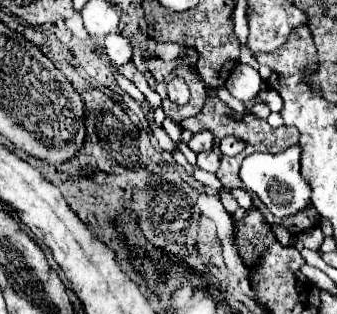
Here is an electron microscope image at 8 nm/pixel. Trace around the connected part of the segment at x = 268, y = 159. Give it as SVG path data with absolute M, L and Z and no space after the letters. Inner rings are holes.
M294 145L278 155L270 153L252 153L244 159L240 169L240 179L244 187L260 197L260 201L270 209L274 217L290 217L298 211L304 211L310 199L310 185L300 175L300 145Z

